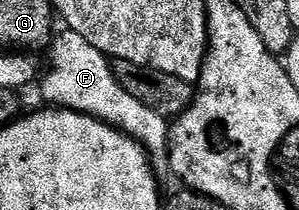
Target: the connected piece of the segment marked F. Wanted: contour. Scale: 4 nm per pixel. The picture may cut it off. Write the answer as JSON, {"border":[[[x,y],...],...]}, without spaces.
{"border":[[[69,28],[53,35],[52,51],[54,56],[50,62],[50,72],[41,79],[43,103],[54,108],[64,110],[75,110],[81,114],[87,114],[93,118],[98,118],[101,122],[106,122],[118,130],[123,130],[127,136],[137,140],[142,149],[146,151],[150,164],[154,168],[154,176],[159,180],[169,179],[170,173],[170,128],[171,123],[157,112],[152,112],[152,108],[147,108],[145,104],[140,104],[140,100],[134,99],[124,88],[120,86],[120,80],[116,80],[111,59],[106,57],[100,48],[92,48],[84,36],[80,36],[76,31]]]}

